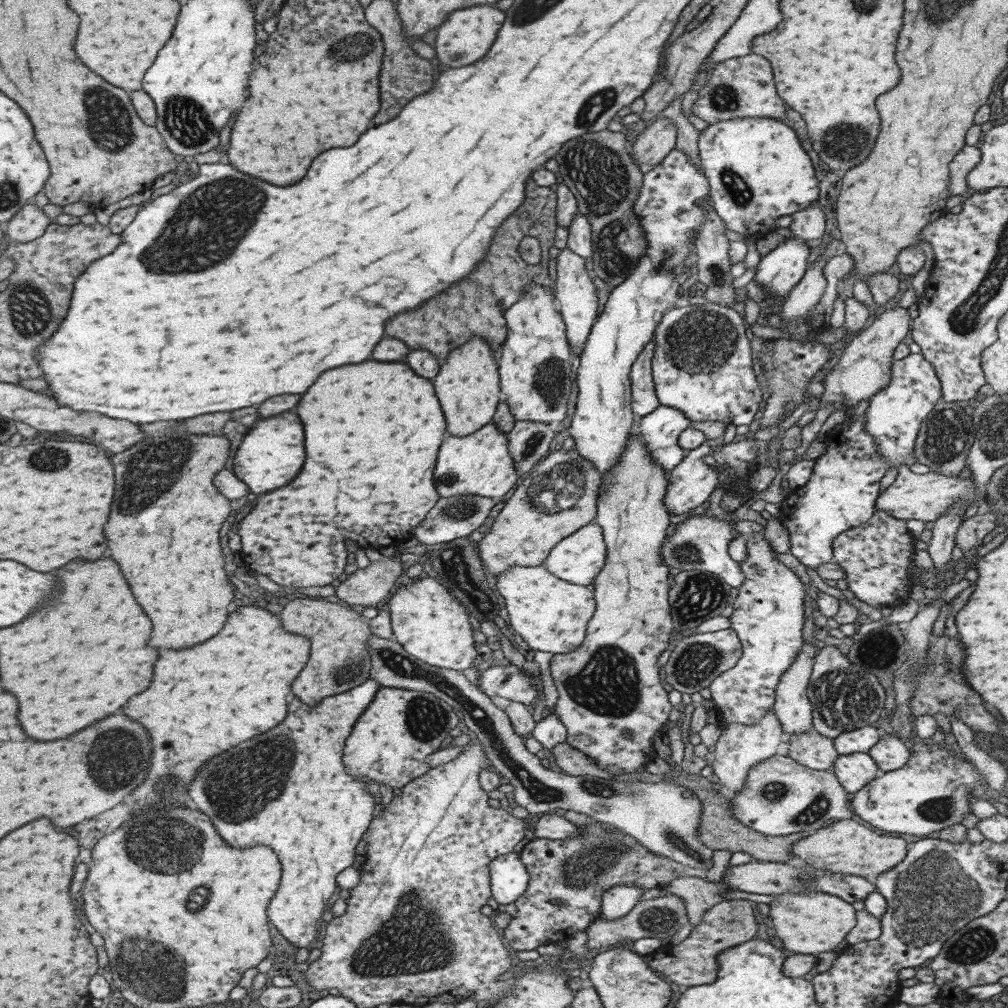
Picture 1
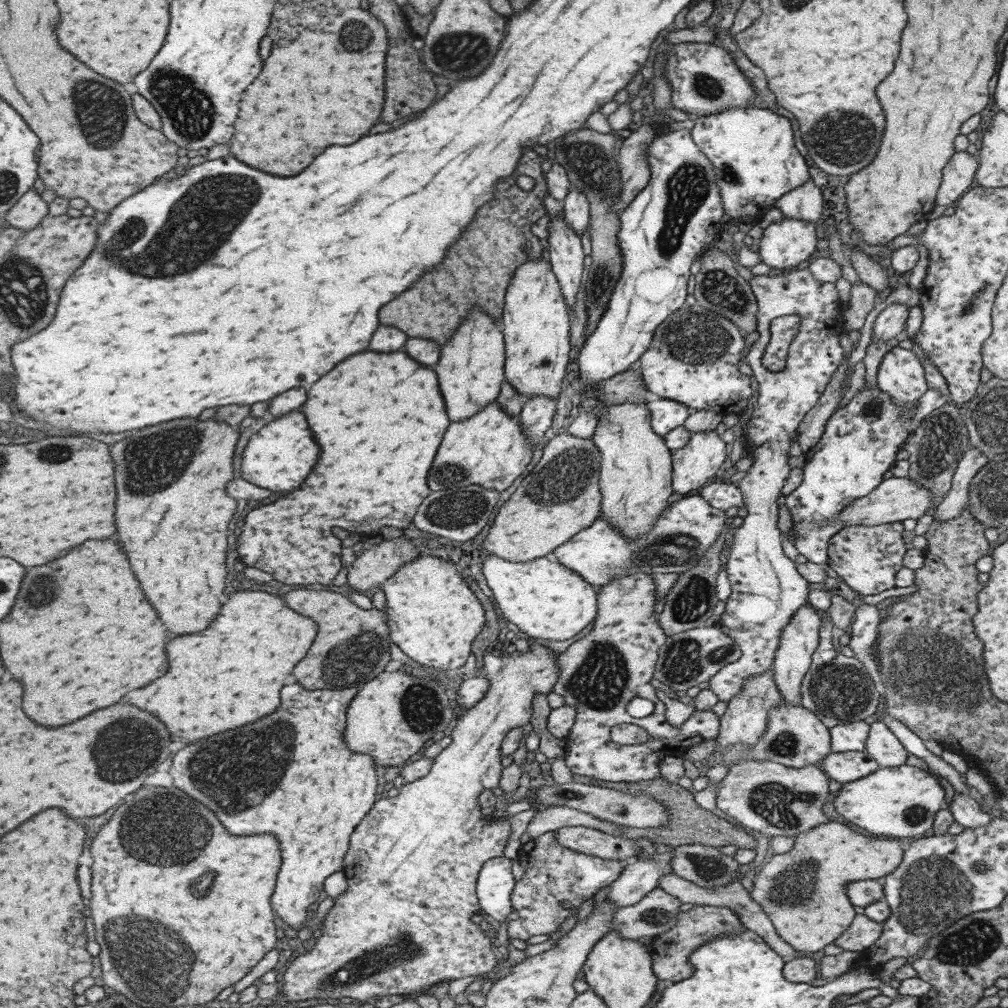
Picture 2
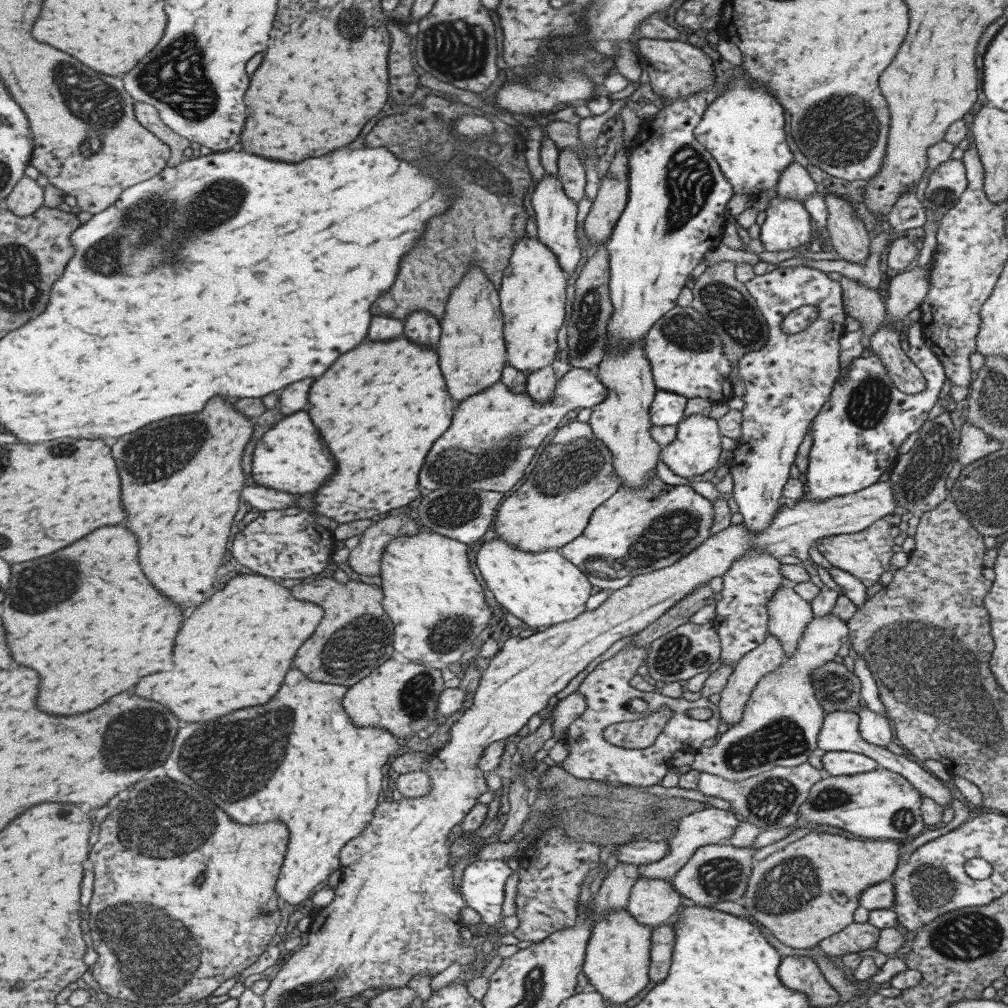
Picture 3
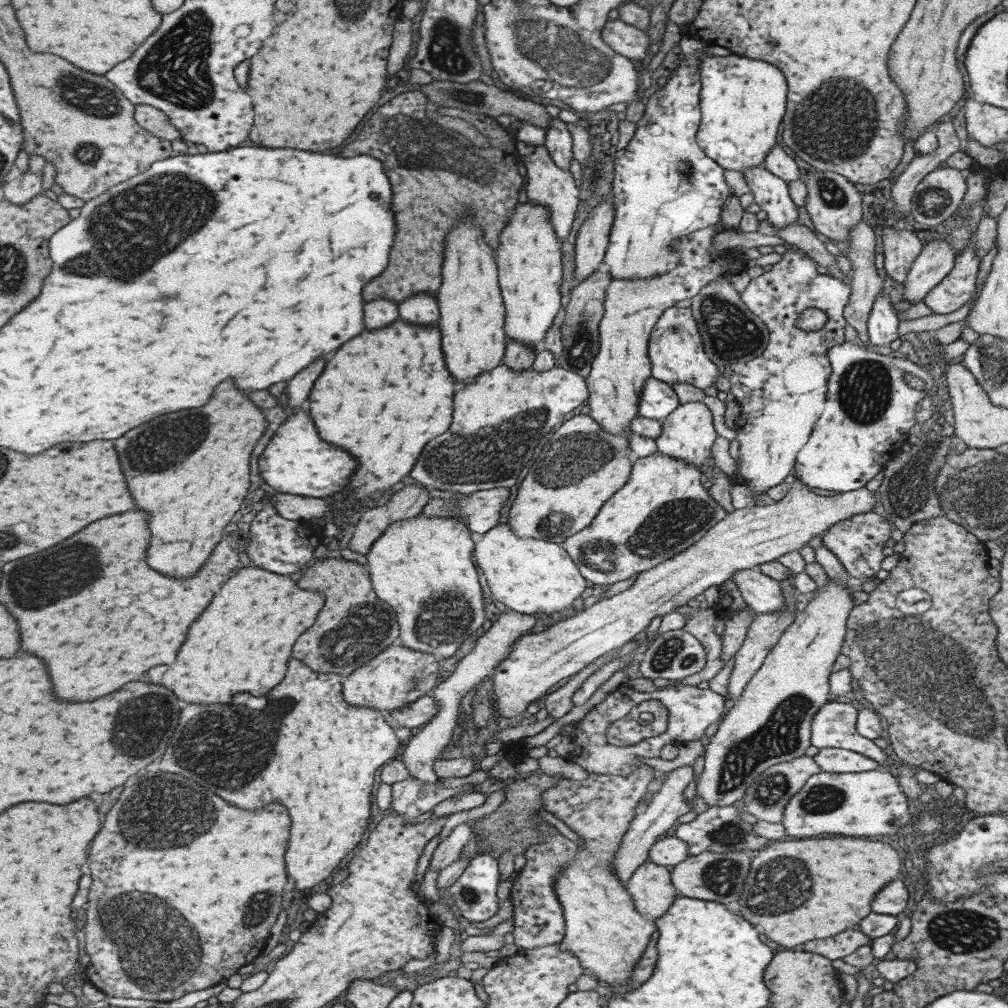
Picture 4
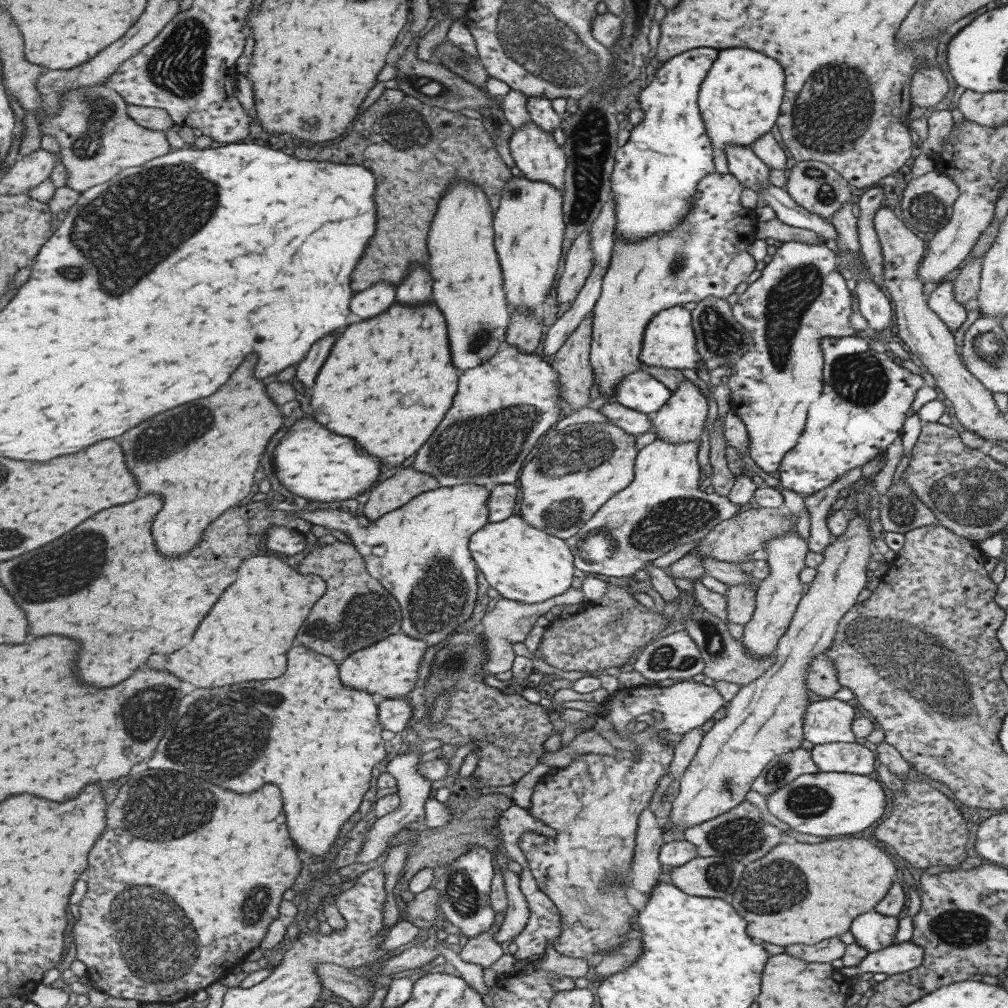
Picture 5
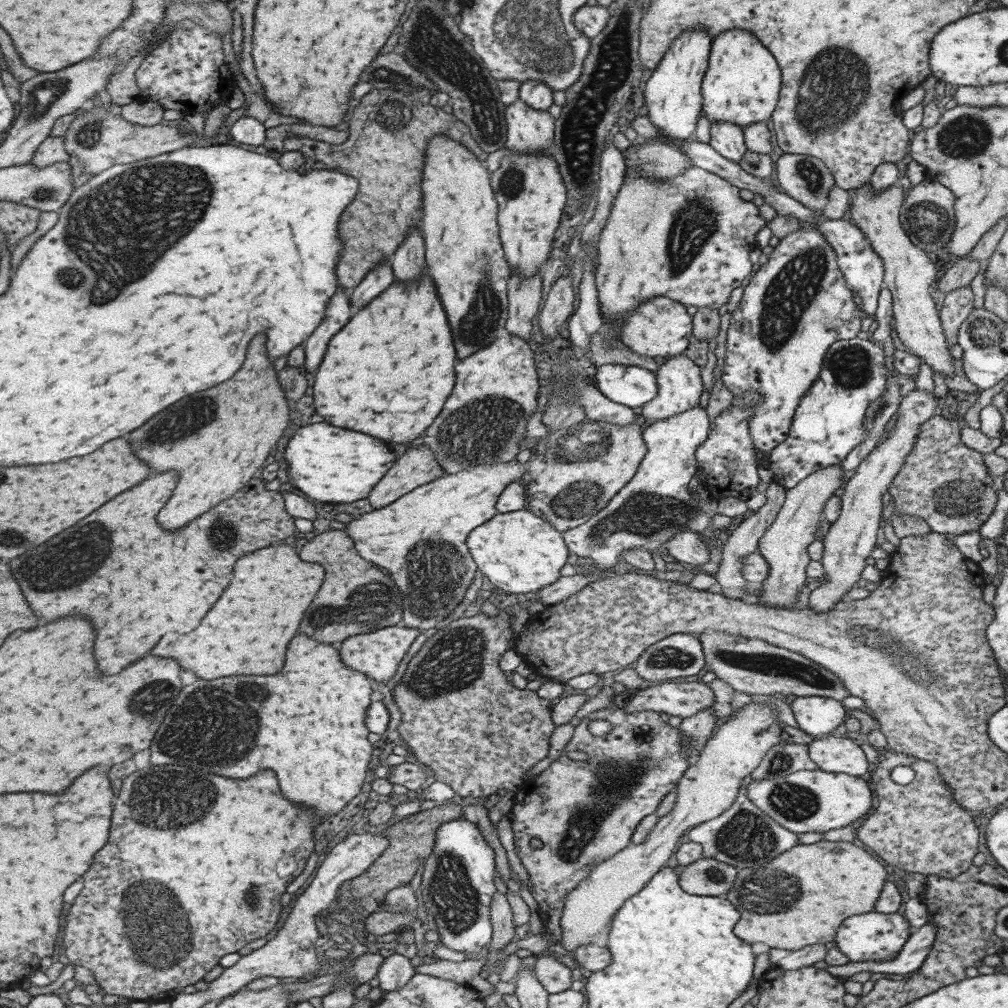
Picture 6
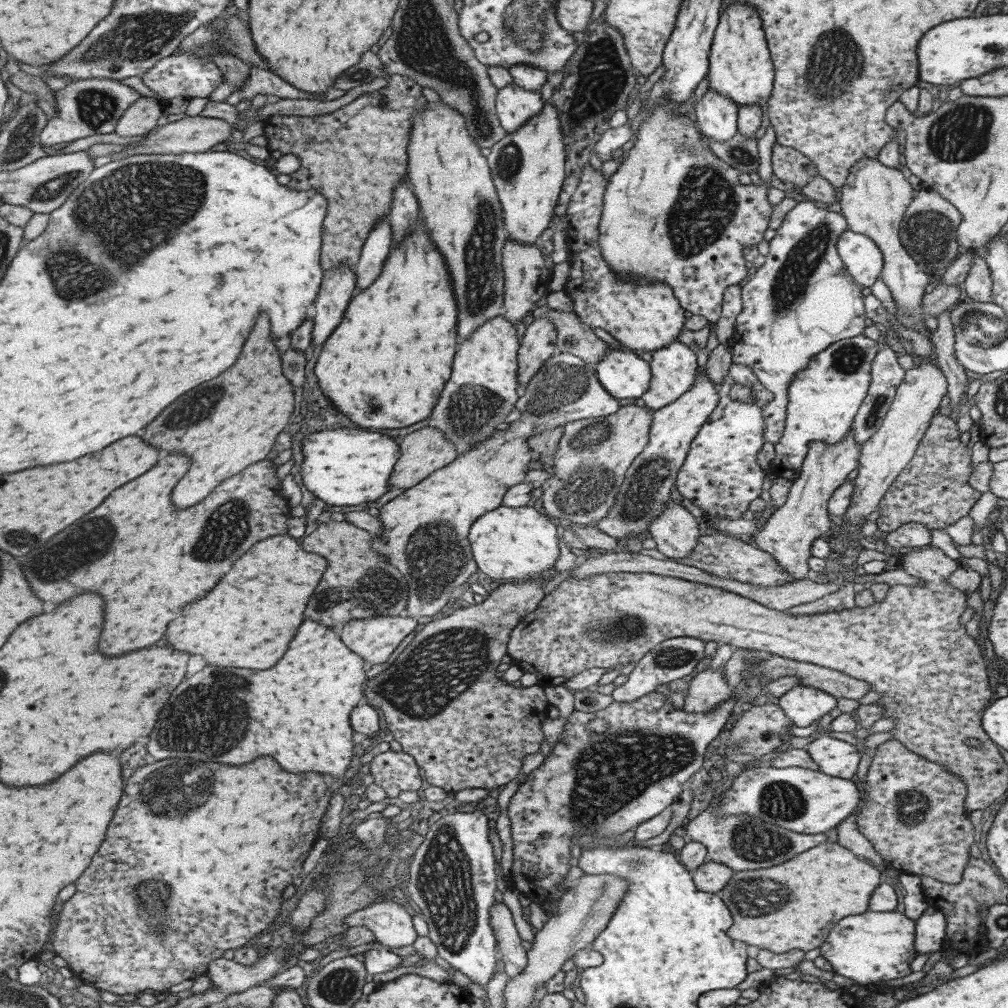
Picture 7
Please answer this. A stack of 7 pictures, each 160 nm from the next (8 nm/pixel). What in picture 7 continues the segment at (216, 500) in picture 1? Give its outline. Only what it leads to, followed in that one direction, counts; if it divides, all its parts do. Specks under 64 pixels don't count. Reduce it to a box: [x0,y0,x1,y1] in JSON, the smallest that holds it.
[143,312,293,508]

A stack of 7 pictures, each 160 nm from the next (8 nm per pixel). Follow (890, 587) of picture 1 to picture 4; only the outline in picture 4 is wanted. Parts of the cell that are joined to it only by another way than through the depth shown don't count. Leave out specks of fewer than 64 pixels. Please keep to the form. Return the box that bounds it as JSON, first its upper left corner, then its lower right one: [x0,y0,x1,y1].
[821,510,892,580]

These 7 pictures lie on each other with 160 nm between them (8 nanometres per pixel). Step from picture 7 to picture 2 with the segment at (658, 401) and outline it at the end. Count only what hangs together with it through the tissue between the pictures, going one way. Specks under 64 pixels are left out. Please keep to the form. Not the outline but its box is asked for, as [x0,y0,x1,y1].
[671,430,728,495]

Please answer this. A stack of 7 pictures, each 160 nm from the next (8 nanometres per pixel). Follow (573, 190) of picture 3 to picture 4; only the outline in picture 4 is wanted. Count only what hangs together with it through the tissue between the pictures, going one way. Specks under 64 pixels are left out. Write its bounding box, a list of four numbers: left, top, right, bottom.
[544,118,572,171]

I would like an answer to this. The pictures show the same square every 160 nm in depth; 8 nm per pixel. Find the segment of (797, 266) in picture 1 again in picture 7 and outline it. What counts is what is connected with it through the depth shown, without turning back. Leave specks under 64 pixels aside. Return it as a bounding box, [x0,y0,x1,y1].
[694,88,736,141]

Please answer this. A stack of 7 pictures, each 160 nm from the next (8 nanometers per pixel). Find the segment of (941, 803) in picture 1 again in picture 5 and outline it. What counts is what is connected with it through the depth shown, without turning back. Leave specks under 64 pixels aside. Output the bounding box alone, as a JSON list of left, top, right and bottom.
[765,773,885,836]

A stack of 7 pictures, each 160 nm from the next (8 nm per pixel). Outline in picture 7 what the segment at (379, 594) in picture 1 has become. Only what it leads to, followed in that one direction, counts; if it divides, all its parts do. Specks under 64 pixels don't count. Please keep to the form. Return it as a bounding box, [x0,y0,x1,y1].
[389,426,457,490]

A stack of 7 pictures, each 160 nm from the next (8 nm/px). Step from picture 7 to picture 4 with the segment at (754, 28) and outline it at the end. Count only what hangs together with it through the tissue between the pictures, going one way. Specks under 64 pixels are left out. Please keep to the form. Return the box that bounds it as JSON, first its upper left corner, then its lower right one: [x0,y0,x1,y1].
[678,35,787,172]

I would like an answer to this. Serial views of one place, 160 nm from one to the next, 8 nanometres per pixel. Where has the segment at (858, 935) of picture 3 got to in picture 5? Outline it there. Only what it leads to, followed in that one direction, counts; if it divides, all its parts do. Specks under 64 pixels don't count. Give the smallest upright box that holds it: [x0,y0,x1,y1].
[783,937,846,963]

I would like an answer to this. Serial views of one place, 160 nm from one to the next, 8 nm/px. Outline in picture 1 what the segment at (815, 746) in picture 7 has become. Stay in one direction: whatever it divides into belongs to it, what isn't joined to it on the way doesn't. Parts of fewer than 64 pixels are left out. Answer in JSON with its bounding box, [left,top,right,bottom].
[832,752,878,795]

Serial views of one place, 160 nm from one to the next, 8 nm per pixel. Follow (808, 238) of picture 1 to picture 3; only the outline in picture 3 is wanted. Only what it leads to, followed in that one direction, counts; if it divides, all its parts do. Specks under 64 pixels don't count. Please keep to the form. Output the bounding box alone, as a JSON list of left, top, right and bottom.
[776,161,816,204]

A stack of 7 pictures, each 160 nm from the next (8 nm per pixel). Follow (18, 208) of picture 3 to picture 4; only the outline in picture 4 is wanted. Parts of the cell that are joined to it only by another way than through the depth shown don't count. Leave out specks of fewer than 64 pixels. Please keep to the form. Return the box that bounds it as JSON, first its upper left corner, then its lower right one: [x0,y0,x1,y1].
[2,170,44,205]

